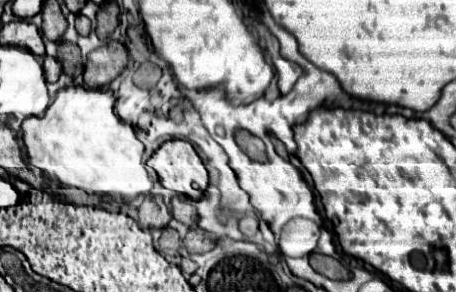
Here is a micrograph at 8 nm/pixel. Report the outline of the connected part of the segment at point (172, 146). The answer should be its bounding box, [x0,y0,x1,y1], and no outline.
[148,139,208,199]

